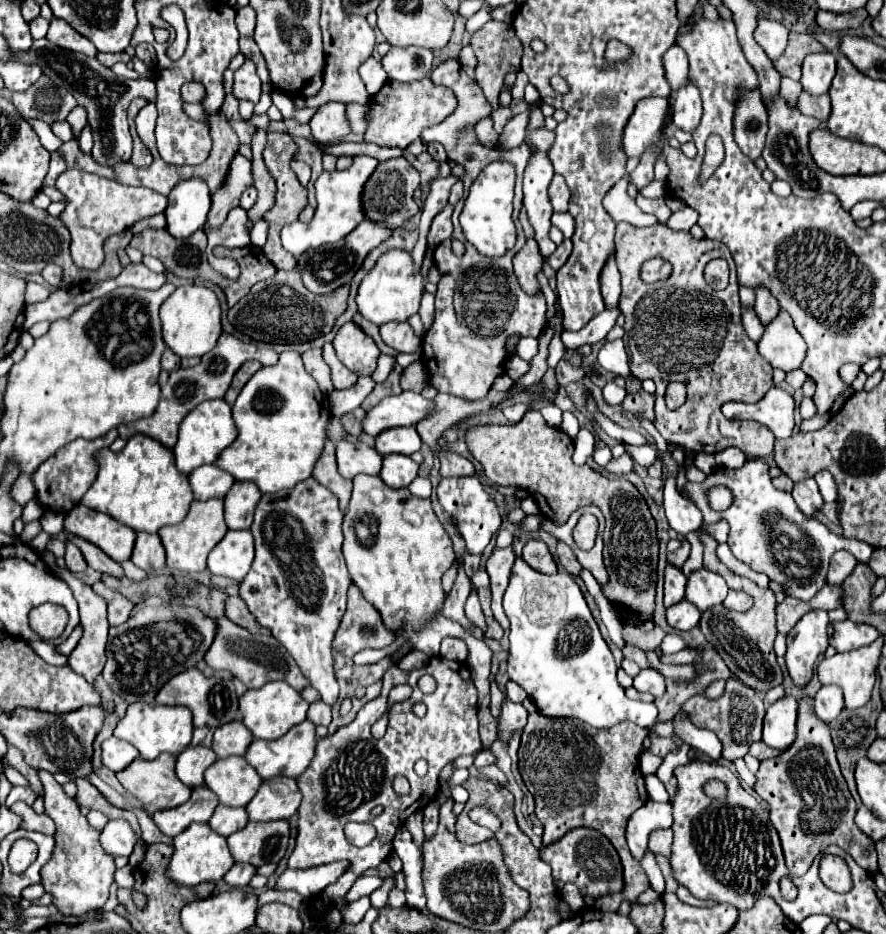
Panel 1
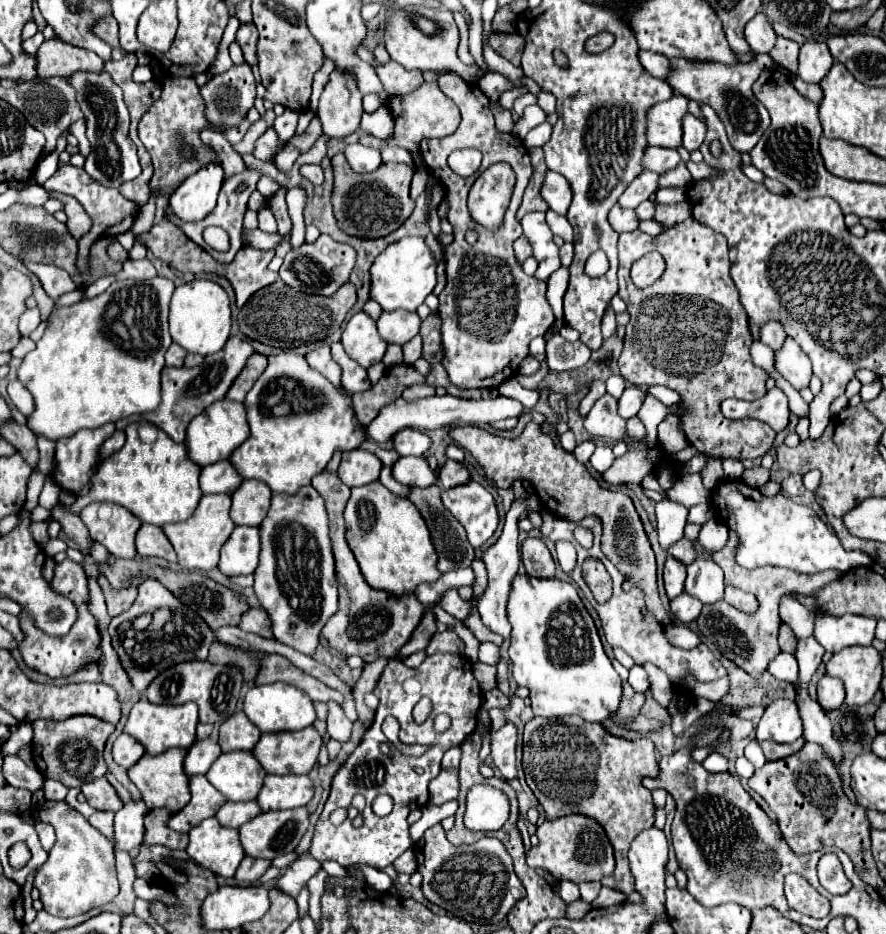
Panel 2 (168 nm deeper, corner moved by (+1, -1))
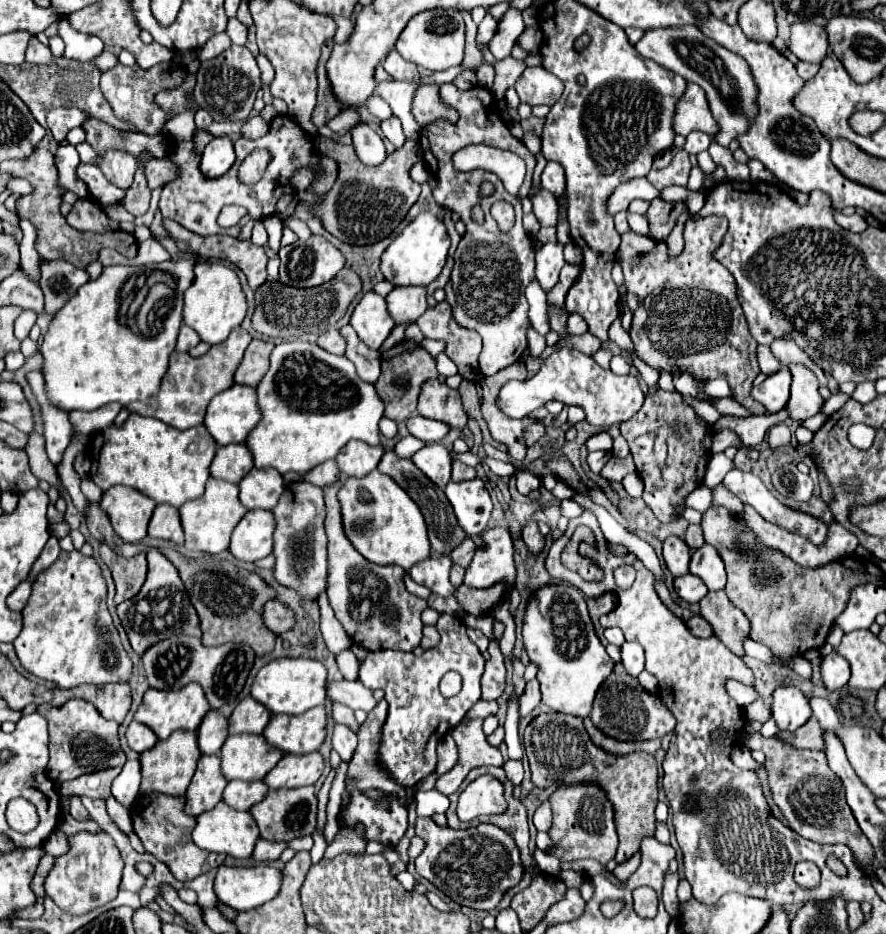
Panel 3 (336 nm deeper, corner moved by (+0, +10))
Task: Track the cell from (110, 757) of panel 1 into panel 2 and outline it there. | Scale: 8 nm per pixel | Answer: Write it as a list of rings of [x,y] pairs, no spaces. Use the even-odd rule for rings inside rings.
[[[120,734],[112,746],[112,758],[118,766],[130,768],[134,766],[144,754],[144,746],[136,744],[136,740],[128,734]]]

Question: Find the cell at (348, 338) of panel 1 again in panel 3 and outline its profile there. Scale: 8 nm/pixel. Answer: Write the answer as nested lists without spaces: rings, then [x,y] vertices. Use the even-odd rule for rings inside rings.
[[[369,291],[355,307],[351,325],[367,347],[379,349],[395,327],[395,321],[389,317],[385,297],[377,295],[375,291]]]

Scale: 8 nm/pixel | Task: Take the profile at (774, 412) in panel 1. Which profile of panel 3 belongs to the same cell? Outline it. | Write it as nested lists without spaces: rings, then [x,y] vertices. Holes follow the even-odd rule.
[[[783,367],[777,373],[769,375],[759,387],[753,387],[751,395],[769,413],[777,413],[785,407],[785,401],[789,399],[789,385],[791,385],[791,373],[789,369]]]

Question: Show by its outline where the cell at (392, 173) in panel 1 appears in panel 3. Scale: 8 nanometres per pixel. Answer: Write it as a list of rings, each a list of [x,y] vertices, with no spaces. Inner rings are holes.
[[[321,137],[317,143],[317,153],[323,153],[337,161],[339,165],[339,179],[335,181],[333,189],[327,191],[323,197],[315,195],[311,189],[297,195],[299,203],[317,203],[311,213],[321,219],[323,227],[335,235],[339,241],[349,245],[373,245],[387,235],[391,235],[397,225],[405,219],[407,211],[419,197],[419,183],[409,177],[409,169],[413,163],[421,161],[421,145],[415,139],[407,139],[401,149],[387,153],[387,159],[377,165],[369,167],[359,161],[355,149],[351,145],[344,145]]]

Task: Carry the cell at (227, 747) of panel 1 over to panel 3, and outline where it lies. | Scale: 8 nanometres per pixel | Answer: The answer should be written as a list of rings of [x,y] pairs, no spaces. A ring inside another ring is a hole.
[[[245,697],[229,717],[229,733],[255,733],[261,735],[265,725],[269,723],[271,713],[259,701]]]

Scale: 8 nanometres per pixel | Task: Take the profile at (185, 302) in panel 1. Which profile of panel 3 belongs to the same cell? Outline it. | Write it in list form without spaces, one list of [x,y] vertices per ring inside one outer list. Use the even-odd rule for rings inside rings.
[[[203,261],[195,265],[195,281],[185,291],[185,307],[183,307],[183,323],[193,327],[201,341],[215,345],[229,337],[231,329],[239,327],[247,315],[247,299],[241,289],[239,277],[233,269],[223,263]]]

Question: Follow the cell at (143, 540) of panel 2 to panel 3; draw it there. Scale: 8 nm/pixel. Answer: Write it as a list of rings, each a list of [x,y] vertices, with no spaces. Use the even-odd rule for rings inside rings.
[[[157,505],[149,523],[149,537],[167,539],[183,545],[183,529],[179,521],[179,511],[173,505]]]

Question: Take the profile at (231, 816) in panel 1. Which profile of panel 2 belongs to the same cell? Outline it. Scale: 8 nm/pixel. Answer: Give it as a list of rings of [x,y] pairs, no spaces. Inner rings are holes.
[[[256,800],[252,802],[226,802],[220,806],[216,818],[224,828],[240,828],[242,824],[250,822],[254,816],[260,814],[260,806]]]

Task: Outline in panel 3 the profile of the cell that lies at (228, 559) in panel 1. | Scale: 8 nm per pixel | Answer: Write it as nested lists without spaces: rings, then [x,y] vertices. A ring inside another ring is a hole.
[[[253,509],[249,511],[231,535],[231,553],[241,561],[257,561],[273,551],[273,525],[275,517],[271,511]]]

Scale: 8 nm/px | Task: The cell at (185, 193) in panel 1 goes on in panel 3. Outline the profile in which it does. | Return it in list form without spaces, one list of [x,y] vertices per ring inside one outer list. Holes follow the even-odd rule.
[[[221,135],[221,137],[213,137],[205,147],[201,157],[201,171],[207,177],[221,177],[229,171],[233,163],[235,163],[233,141],[231,137]]]

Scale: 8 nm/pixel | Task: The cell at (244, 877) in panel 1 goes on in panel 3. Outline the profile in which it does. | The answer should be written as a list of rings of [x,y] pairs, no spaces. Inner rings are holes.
[[[259,839],[253,851],[253,859],[255,861],[275,861],[281,857],[281,853],[285,851],[287,843],[277,843],[277,841],[265,841]]]

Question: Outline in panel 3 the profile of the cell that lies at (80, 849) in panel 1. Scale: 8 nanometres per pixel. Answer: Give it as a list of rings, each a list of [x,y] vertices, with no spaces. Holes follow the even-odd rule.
[[[103,831],[99,835],[77,833],[75,837],[69,837],[69,843],[71,843],[69,853],[57,857],[55,867],[45,879],[45,891],[63,911],[73,915],[83,915],[117,897],[123,861],[113,839]]]

